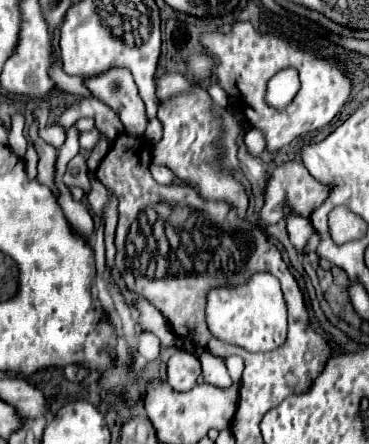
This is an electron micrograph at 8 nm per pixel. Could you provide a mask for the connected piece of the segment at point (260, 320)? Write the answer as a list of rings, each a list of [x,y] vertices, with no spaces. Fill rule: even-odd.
[[[257,273],[237,288],[211,288],[207,292],[205,320],[209,332],[217,340],[241,346],[249,352],[279,348],[287,336],[287,308],[279,280],[269,273]]]

